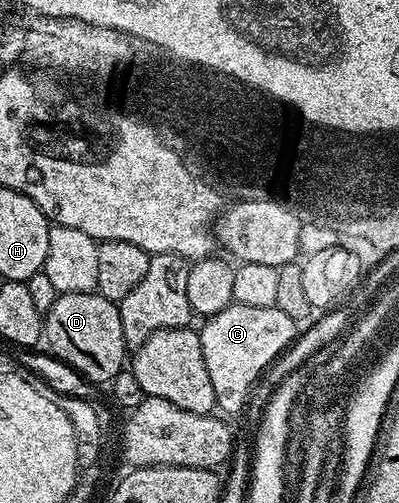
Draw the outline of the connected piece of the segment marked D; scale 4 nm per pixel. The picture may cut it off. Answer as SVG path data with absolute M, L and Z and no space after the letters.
M98 292L68 293L57 295L54 304L44 316L44 340L51 352L64 363L86 376L92 382L111 383L112 378L123 370L128 358L128 347L122 332L120 307Z

